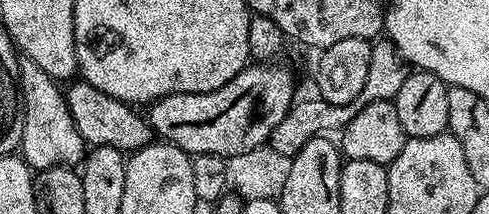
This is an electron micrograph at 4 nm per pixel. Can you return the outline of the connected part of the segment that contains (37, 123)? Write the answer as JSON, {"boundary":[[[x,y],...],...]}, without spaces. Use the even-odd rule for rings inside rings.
{"boundary":[[[20,56],[19,91],[23,114],[21,156],[32,170],[48,169],[54,165],[78,166],[85,156],[85,142],[69,115],[64,90],[33,59]]]}

